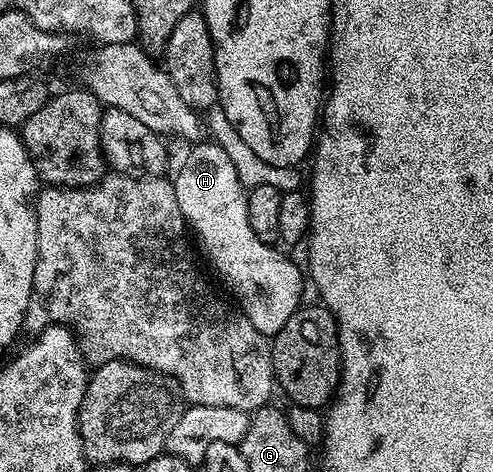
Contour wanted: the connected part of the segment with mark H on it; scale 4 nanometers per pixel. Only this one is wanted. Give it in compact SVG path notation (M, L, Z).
M201 141L190 147L193 148L182 161L177 179L172 180L188 230L195 239L197 234L210 265L233 290L241 314L259 329L259 333L275 336L302 306L302 268L286 252L284 255L276 251L278 248L274 244L255 237L255 229L251 229L251 221L247 221L247 189L239 181L231 157L212 141Z

